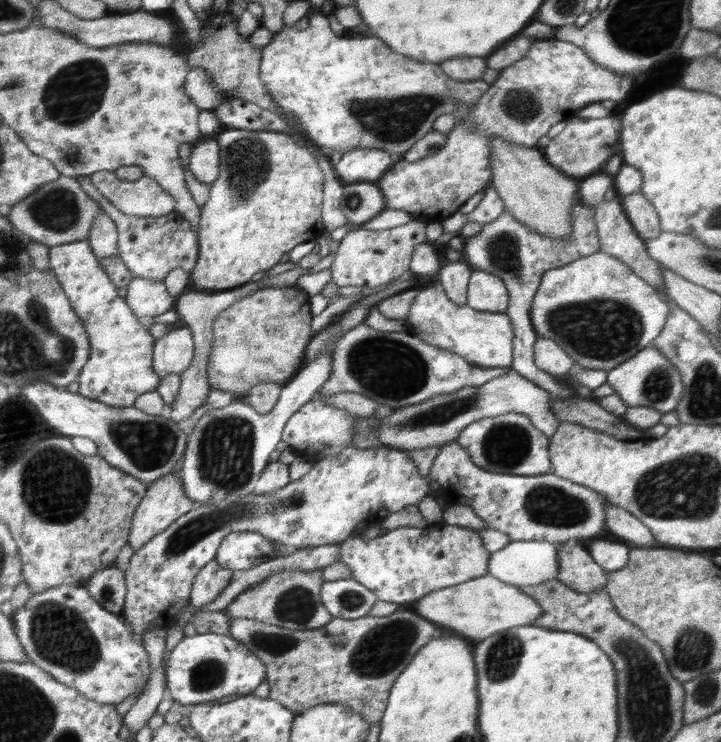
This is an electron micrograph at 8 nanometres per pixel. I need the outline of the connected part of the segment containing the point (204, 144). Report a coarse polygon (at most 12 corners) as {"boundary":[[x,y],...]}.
{"boundary":[[216,136],[191,145],[189,169],[210,186],[220,173]]}

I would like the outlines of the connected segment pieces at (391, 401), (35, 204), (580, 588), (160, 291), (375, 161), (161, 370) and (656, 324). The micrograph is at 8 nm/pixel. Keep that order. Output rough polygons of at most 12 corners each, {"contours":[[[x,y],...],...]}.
{"contours":[[[362,322],[336,342],[316,396],[399,409],[482,386],[477,367],[409,330]],[[61,175],[6,206],[50,248],[87,239],[105,203]],[[576,544],[558,548],[558,580],[581,594],[604,591],[609,571]],[[133,276],[126,302],[140,318],[175,301],[163,282]],[[362,148],[336,164],[343,185],[377,182],[390,168],[390,153]],[[188,327],[156,339],[152,369],[158,377],[180,373],[194,357]],[[601,251],[542,274],[536,333],[605,372],[668,303]]]}

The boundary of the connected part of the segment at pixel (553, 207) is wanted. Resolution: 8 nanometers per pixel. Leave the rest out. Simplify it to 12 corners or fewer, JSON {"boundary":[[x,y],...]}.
{"boundary":[[490,138],[491,185],[518,222],[568,240],[579,183],[539,148]]}

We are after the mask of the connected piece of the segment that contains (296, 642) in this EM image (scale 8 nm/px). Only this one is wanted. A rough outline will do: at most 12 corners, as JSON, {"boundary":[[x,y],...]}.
{"boundary":[[412,610],[288,630],[230,617],[295,715],[369,726],[437,625]]}

